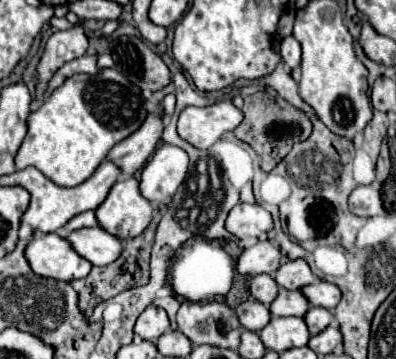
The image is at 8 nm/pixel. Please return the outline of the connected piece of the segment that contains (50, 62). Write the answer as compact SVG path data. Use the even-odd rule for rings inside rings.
M81 24L71 30L51 34L45 44L45 52L35 70L35 76L37 76L35 100L41 102L45 98L47 82L65 62L81 58L85 52L87 52L87 36L85 36Z

